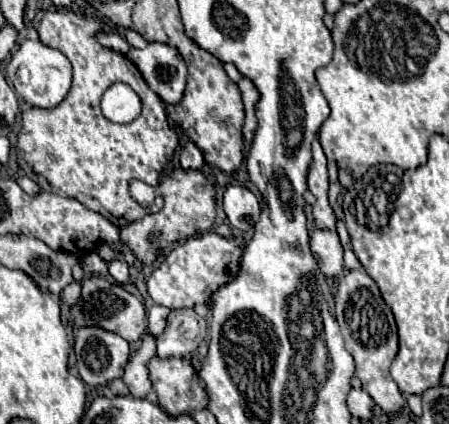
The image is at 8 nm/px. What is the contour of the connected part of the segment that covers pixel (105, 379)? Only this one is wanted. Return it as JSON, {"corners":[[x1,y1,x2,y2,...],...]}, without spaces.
{"corners":[[85,327,77,331,75,355,81,379,99,387,123,375,131,351,123,337,99,327]]}

